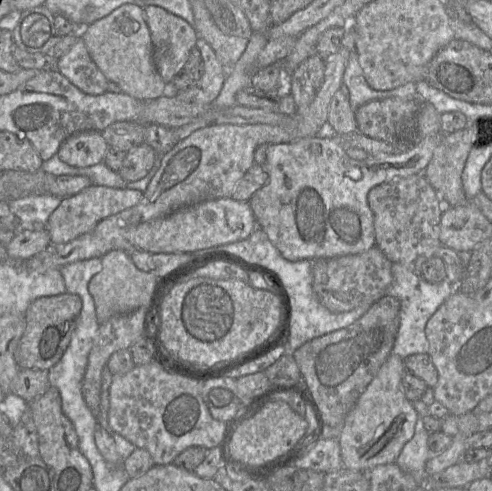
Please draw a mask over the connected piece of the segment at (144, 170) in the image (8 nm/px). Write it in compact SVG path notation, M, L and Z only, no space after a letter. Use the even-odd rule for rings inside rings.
M145 143L136 146L126 152L118 174L126 183L139 181L152 170L157 156L158 153Z

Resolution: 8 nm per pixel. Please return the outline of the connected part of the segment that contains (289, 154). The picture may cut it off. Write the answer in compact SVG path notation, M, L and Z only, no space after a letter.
M329 129L293 142L270 144L265 164L268 182L249 201L257 225L280 254L292 262L363 253L375 245L374 217L367 202L369 191L397 178L422 174L443 135L440 132L419 138L398 153L376 154L364 160L350 158L342 148L341 135L334 135Z

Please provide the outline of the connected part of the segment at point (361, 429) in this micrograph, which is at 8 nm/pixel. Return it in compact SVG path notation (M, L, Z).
M391 352L345 416L339 436L344 468L364 472L377 465L395 463L403 446L413 437L420 416L403 392L405 371L404 360Z

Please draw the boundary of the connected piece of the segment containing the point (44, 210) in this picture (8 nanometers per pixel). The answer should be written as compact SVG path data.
M29 195L14 200L8 206L19 221L20 229L34 222L45 224L61 204L61 198L52 195Z

